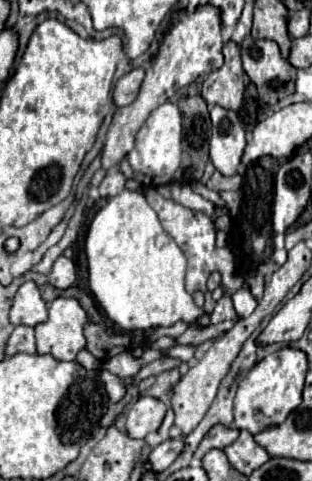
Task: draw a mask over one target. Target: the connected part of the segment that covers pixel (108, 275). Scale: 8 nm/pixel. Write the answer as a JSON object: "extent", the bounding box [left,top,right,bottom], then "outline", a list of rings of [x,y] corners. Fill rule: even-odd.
{"extent":[85,191,203,331],"outline":[[[121,191],[111,197],[105,207],[97,211],[93,217],[87,239],[85,239],[85,255],[89,269],[89,289],[99,303],[99,307],[107,313],[111,321],[115,321],[125,331],[137,329],[153,329],[153,327],[171,327],[177,321],[193,323],[201,317],[203,309],[193,303],[193,297],[185,291],[185,265],[187,259],[179,245],[165,233],[159,223],[157,213],[145,201],[145,197],[137,191]]]}

